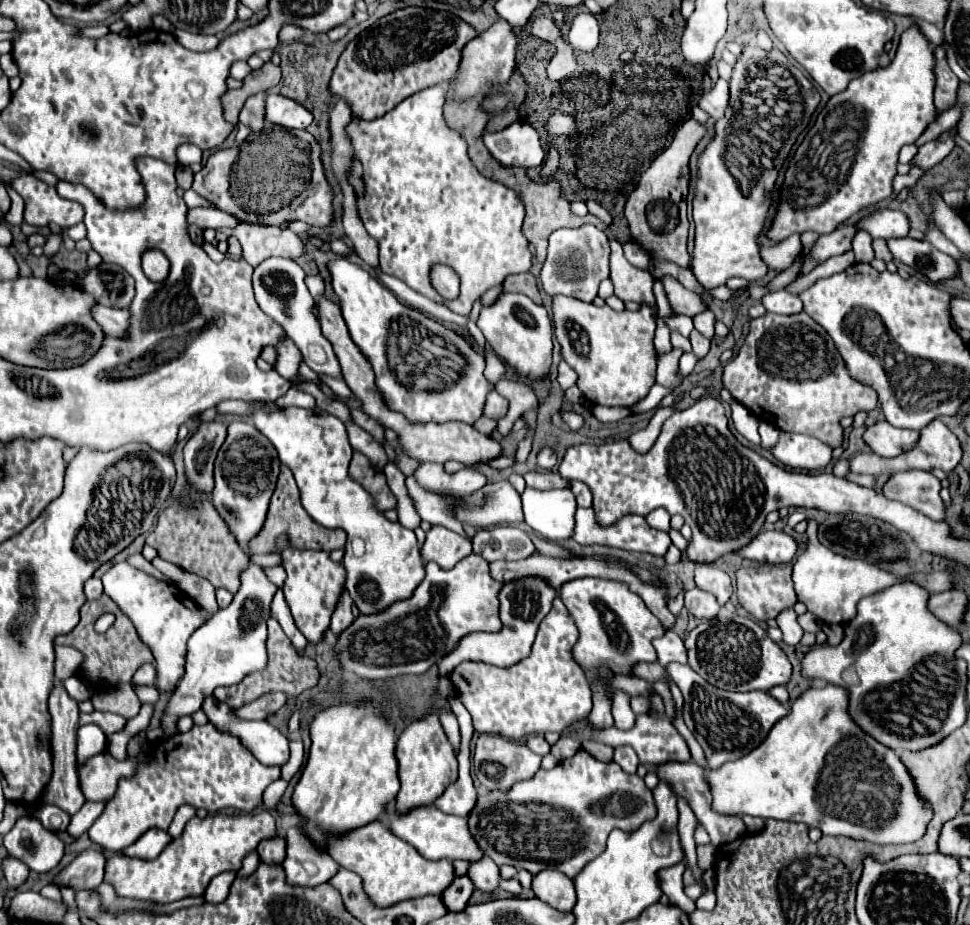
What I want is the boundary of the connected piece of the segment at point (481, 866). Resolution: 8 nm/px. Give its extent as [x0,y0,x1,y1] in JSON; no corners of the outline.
[468,857,500,891]

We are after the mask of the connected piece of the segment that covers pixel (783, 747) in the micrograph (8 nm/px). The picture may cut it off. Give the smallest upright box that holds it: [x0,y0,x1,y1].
[706,685,930,845]

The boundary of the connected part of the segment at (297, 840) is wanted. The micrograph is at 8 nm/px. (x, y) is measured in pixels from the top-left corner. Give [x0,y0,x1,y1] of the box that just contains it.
[282,829,338,887]

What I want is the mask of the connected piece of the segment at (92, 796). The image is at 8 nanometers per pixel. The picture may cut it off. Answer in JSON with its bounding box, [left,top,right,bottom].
[78,753,138,801]

